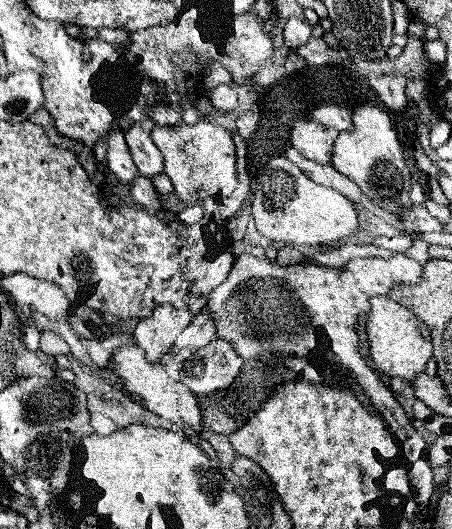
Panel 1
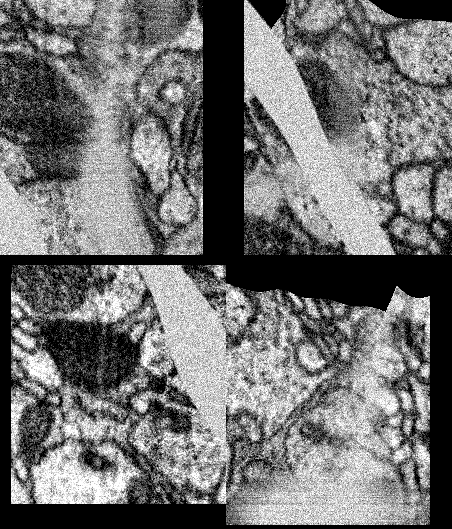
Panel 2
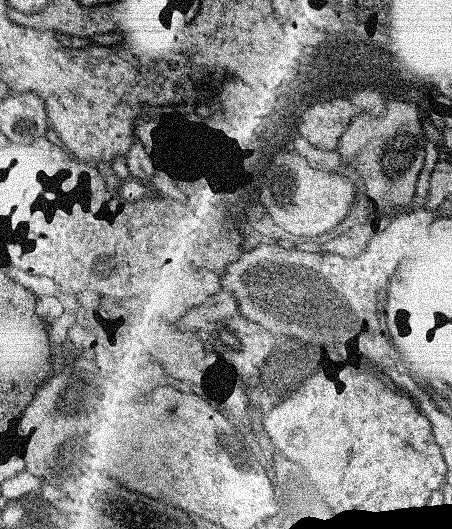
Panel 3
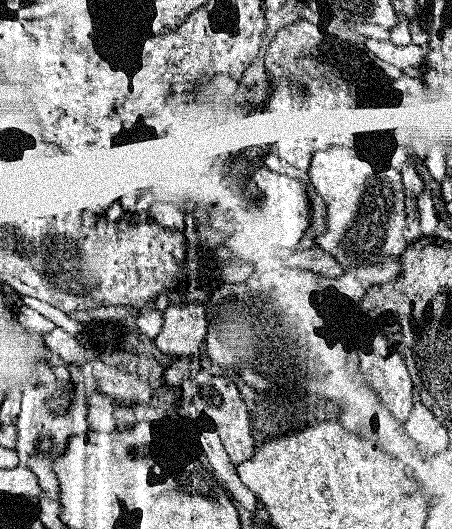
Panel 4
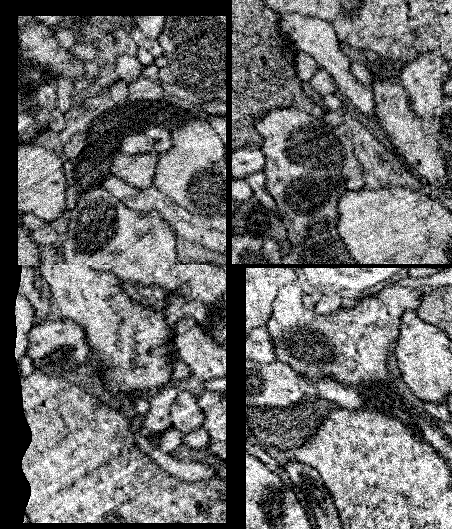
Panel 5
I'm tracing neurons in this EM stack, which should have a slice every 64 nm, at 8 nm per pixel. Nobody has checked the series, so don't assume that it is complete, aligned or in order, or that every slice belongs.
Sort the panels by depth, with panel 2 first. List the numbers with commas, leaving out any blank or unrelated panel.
2, 4, 3, 1, 5

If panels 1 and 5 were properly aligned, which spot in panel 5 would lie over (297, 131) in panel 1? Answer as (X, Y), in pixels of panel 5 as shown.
(119, 160)

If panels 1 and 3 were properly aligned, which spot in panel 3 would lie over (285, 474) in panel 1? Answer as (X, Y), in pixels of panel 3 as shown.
(320, 461)

